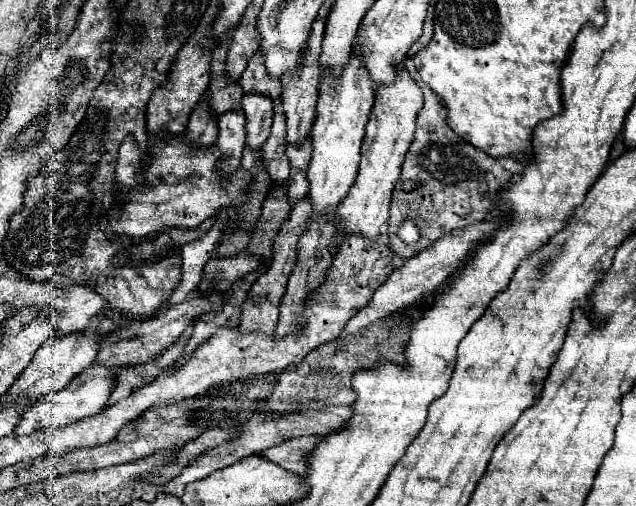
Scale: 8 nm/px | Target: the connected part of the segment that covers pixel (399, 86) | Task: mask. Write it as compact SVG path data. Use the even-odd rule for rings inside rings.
M397 65L395 81L377 85L375 107L371 109L371 117L367 123L367 133L361 145L361 165L355 183L351 185L343 205L337 209L337 219L341 229L351 235L361 231L361 235L373 243L381 235L381 225L389 219L389 203L395 183L401 175L401 165L405 153L413 141L415 119L419 109L423 107L423 91L417 81L411 79L405 65Z

